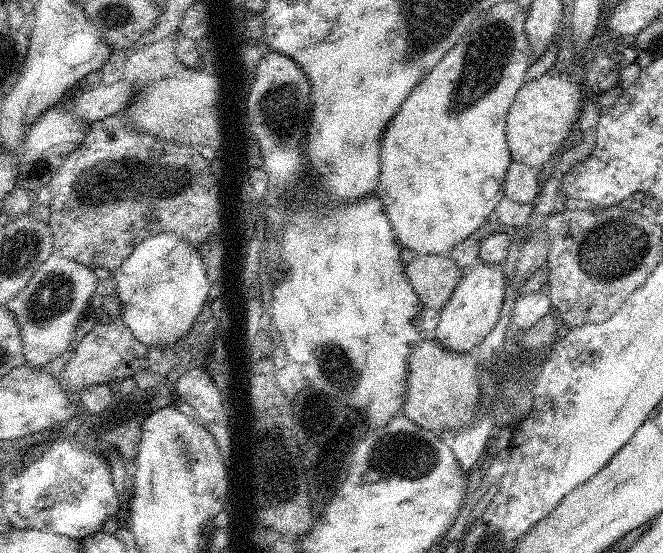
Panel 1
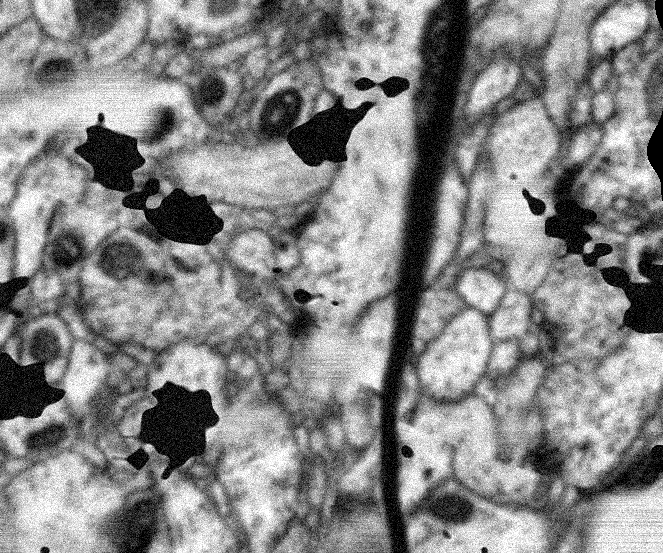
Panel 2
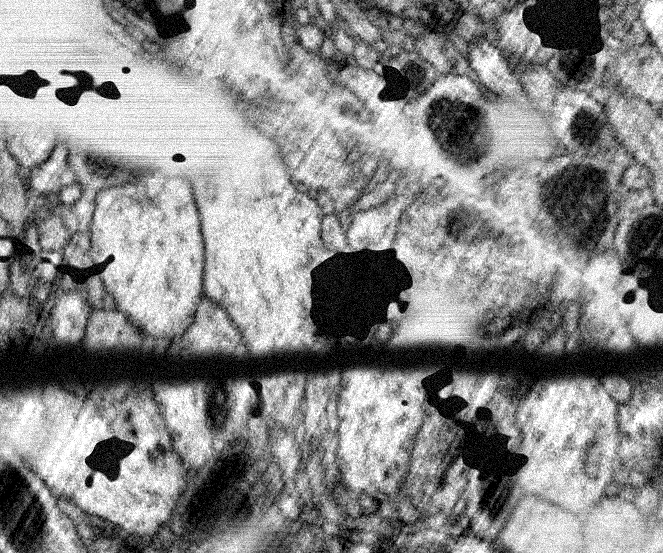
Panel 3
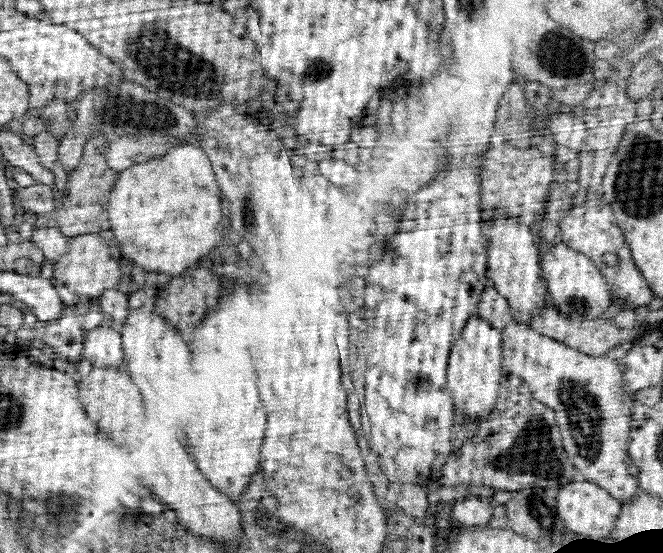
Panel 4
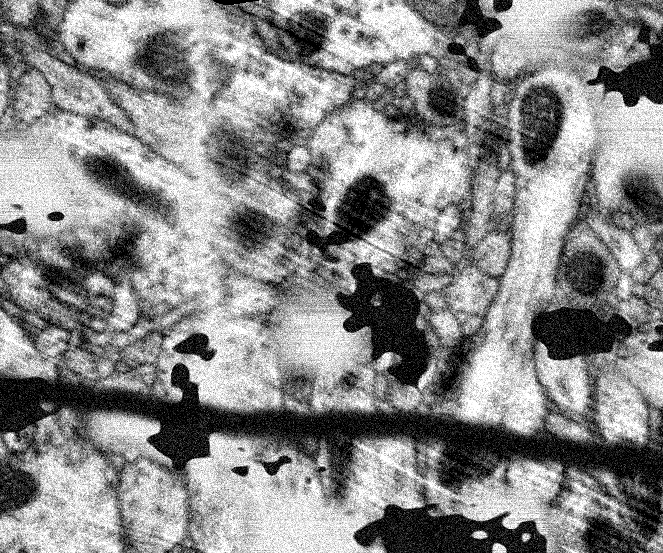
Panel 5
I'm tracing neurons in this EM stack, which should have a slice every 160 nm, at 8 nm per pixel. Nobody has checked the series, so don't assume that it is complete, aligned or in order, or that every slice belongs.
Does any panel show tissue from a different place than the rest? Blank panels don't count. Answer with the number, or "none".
none

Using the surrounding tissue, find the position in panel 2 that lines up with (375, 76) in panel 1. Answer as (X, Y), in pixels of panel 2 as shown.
(408, 112)

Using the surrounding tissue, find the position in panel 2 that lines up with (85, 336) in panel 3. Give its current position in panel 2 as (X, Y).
(482, 312)

